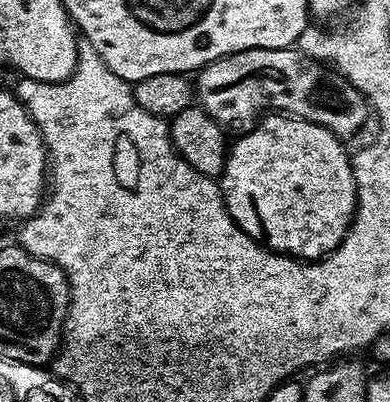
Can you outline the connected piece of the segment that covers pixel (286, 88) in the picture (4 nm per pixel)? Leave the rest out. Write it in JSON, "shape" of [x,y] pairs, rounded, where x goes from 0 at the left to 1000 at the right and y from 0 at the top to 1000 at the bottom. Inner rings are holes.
{"shape":[[[728,117],[726,122],[633,122],[613,132],[592,132],[582,142],[556,147],[549,157],[536,157],[500,187],[500,246],[518,271],[544,291],[567,316],[585,321],[597,331],[626,331],[641,326],[646,316],[659,313],[664,299],[672,294],[674,281],[718,281],[723,286],[746,286],[754,296],[785,296],[821,316],[836,316],[854,336],[867,341],[887,341],[885,336],[905,336],[936,306],[936,294],[949,294],[951,269],[936,254],[936,244],[921,231],[921,221],[910,221],[910,211],[900,211],[895,199],[869,177],[854,174],[851,167],[813,154],[810,147],[787,142],[774,127]]]}

